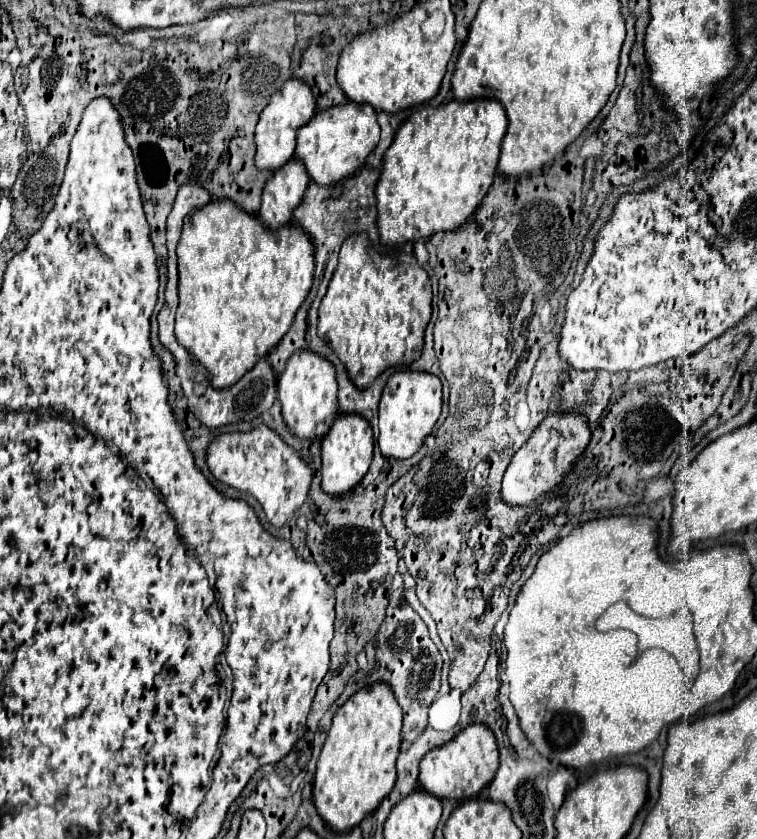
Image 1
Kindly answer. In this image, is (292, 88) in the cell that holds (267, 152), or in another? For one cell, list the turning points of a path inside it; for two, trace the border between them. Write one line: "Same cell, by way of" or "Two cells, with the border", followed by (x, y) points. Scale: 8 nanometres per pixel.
Same cell, by way of (271, 145)

